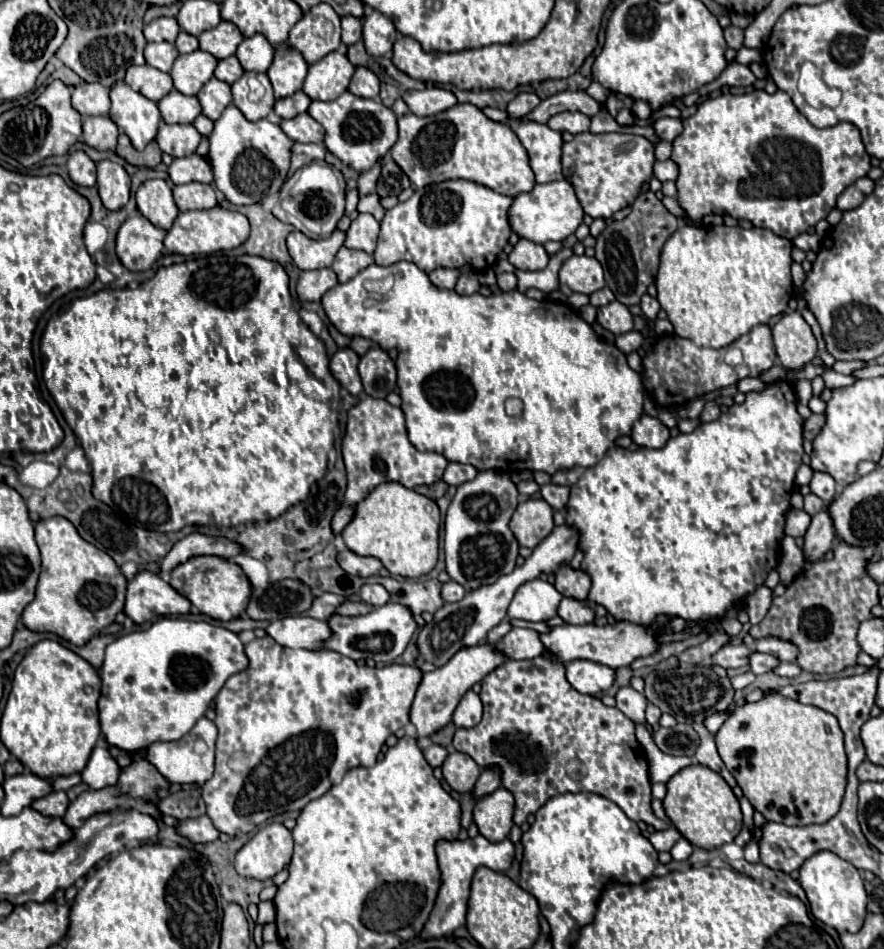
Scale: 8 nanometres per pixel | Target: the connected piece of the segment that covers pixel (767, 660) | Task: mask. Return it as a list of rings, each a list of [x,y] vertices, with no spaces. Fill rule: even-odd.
[[[754,651],[750,655],[750,669],[754,675],[762,675],[762,673],[768,673],[772,671],[780,661],[774,659],[774,655],[766,655],[766,653],[758,653]]]

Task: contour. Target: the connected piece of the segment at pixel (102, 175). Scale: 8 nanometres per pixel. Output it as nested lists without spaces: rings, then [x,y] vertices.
[[[114,161],[98,163],[98,193],[106,209],[118,211],[128,203],[130,197],[130,175]]]

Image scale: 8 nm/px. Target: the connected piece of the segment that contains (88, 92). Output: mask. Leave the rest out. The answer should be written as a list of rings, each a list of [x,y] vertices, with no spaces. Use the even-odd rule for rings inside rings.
[[[86,83],[72,87],[72,107],[80,115],[108,115],[110,97],[108,89],[100,83]]]

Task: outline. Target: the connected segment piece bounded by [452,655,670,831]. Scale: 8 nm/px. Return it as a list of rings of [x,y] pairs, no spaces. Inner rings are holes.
[[[534,657],[534,659],[526,659],[526,661],[512,661],[508,659],[506,663],[502,663],[500,667],[496,667],[494,671],[490,671],[484,681],[482,681],[482,691],[480,691],[480,699],[484,703],[484,717],[482,721],[472,727],[472,729],[458,729],[456,735],[454,735],[454,741],[452,741],[452,747],[460,753],[466,753],[470,755],[482,769],[486,767],[494,767],[500,771],[500,779],[502,779],[502,787],[508,789],[512,795],[514,795],[514,801],[516,801],[516,809],[514,809],[514,823],[516,825],[522,825],[528,815],[534,815],[546,801],[550,801],[552,797],[556,795],[562,795],[562,793],[582,793],[582,791],[590,791],[590,793],[596,793],[596,795],[602,795],[606,797],[608,801],[616,803],[628,819],[632,821],[644,821],[648,825],[652,825],[656,831],[664,831],[670,827],[670,823],[658,819],[652,811],[652,783],[650,783],[650,777],[648,777],[648,759],[646,759],[646,753],[644,749],[640,747],[636,735],[634,735],[634,723],[622,713],[618,711],[616,707],[606,707],[600,699],[596,697],[590,697],[590,695],[578,695],[570,683],[566,683],[566,677],[564,677],[564,667],[558,667],[558,663],[554,663],[550,657]]]

